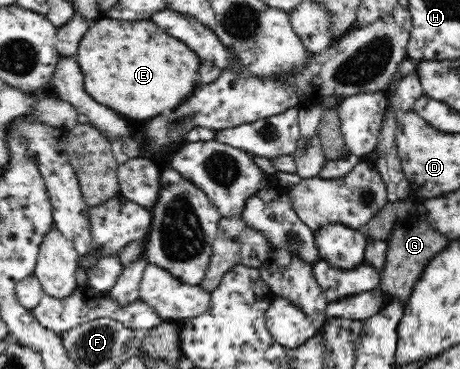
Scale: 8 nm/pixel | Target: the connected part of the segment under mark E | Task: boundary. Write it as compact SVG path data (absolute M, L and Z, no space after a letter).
M102 17L92 22L86 34L80 40L76 52L76 61L84 73L84 89L96 102L114 108L120 114L130 118L154 118L164 110L178 108L196 88L196 76L200 62L203 62L186 43L160 29L156 23L146 19L143 21L128 22Z

